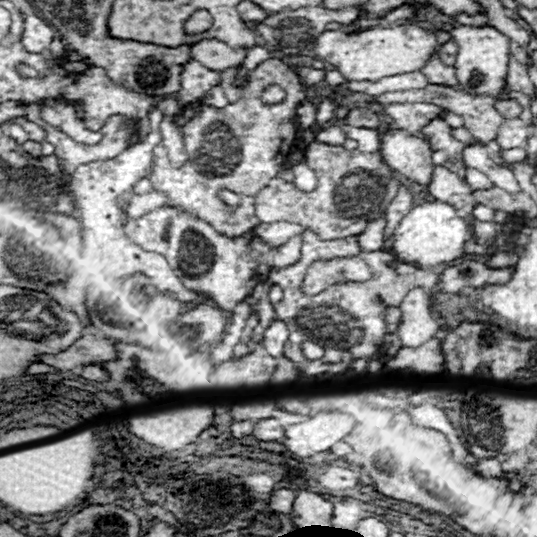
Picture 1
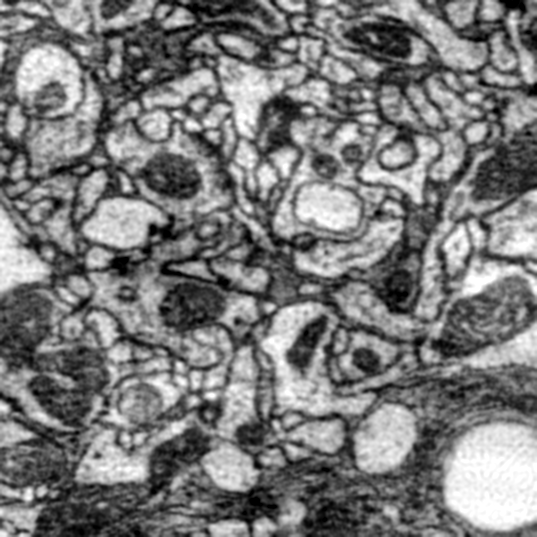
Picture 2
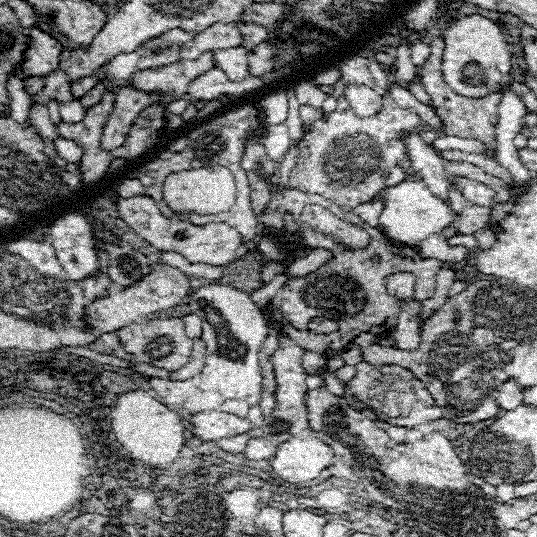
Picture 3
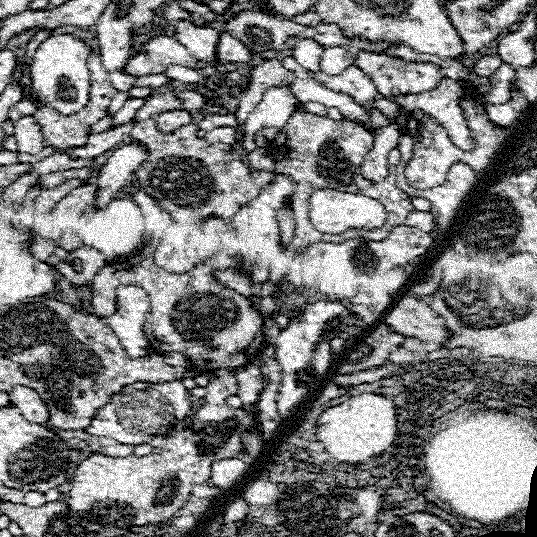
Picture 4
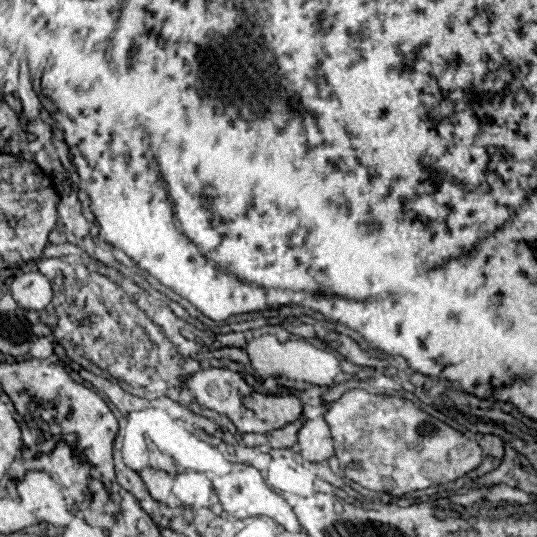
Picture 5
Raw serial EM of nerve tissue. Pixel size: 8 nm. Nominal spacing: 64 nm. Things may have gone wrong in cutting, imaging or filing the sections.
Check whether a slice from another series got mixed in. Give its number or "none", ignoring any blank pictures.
5

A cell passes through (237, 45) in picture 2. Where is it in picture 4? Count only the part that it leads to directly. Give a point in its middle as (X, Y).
(227, 49)

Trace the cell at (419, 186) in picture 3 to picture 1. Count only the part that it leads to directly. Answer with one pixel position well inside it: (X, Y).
(429, 234)

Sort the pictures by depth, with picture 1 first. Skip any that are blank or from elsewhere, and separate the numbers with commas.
1, 4, 3, 2

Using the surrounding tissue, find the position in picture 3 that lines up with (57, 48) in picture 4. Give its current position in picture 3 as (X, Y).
(478, 25)

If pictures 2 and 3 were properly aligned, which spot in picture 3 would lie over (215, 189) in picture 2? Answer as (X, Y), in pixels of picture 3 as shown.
(310, 174)

